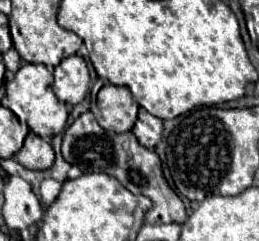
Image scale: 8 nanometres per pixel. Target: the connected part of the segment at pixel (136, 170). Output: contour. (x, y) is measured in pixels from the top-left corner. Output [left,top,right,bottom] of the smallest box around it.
[63,112,187,224]

